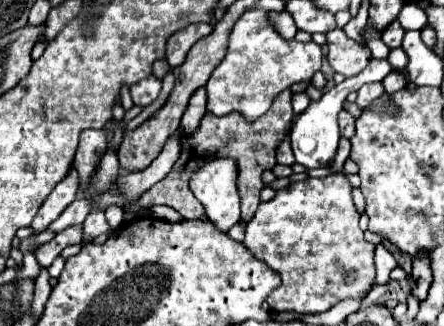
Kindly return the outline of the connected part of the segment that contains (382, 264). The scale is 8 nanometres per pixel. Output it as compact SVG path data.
M377 245L377 249L375 249L375 267L377 267L377 277L375 277L373 287L375 285L385 285L389 281L391 269L397 267L393 255L383 245Z

